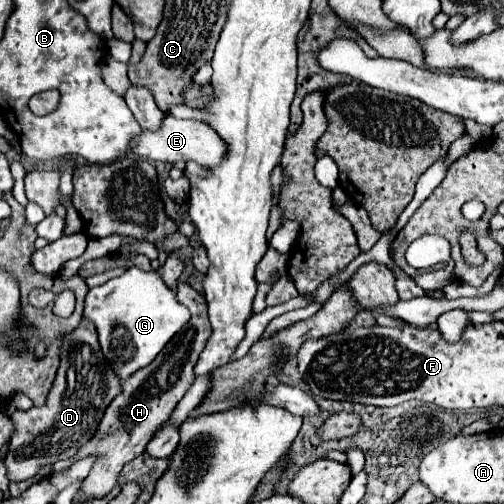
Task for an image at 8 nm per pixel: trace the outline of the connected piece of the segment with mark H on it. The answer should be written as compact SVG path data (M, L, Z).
M180 284L176 296L178 296L178 302L184 304L192 314L186 328L182 328L182 332L178 332L170 340L170 344L162 350L162 354L158 354L158 358L154 358L154 362L150 362L150 366L138 370L136 374L130 374L130 378L126 378L122 382L122 394L118 394L110 402L94 438L88 444L84 444L74 458L56 462L52 466L52 470L64 470L78 458L84 458L90 454L100 456L98 462L94 464L90 476L84 480L82 488L78 490L80 502L104 498L118 484L116 480L118 480L122 466L146 450L146 446L152 440L152 436L156 434L156 430L170 418L172 410L176 408L176 404L180 402L180 398L186 394L186 390L192 386L192 382L196 378L194 362L198 360L198 354L204 350L206 338L210 338L208 308L206 308L204 296L200 296L188 284Z

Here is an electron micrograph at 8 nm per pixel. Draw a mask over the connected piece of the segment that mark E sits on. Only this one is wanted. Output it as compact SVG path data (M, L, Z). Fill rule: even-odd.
M170 114L164 116L162 126L158 130L142 130L138 138L134 138L134 142L130 142L130 150L142 158L150 158L150 160L162 160L162 162L188 162L188 160L196 160L202 166L216 166L218 162L222 162L224 154L226 154L226 144L222 142L222 138L204 122L198 120L178 120Z

